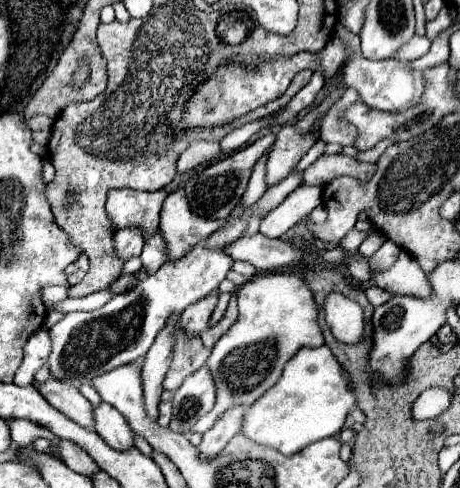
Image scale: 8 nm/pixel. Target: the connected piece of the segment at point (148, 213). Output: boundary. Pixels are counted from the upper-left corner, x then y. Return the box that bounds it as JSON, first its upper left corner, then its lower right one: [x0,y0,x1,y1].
[105,188,167,238]

